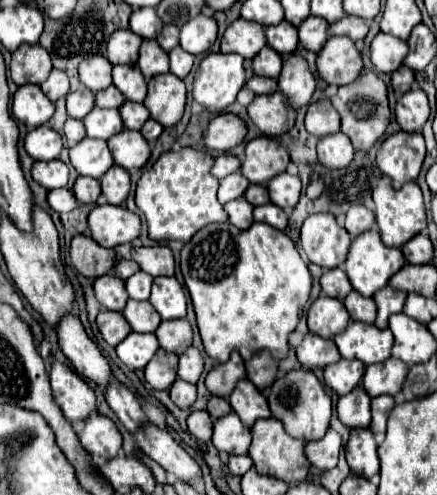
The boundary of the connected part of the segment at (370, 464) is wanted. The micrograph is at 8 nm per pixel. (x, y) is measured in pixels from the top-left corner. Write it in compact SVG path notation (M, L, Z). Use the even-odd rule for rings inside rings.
M352 430L350 440L346 444L346 462L350 470L362 478L372 478L380 470L376 440L374 434L366 430Z

